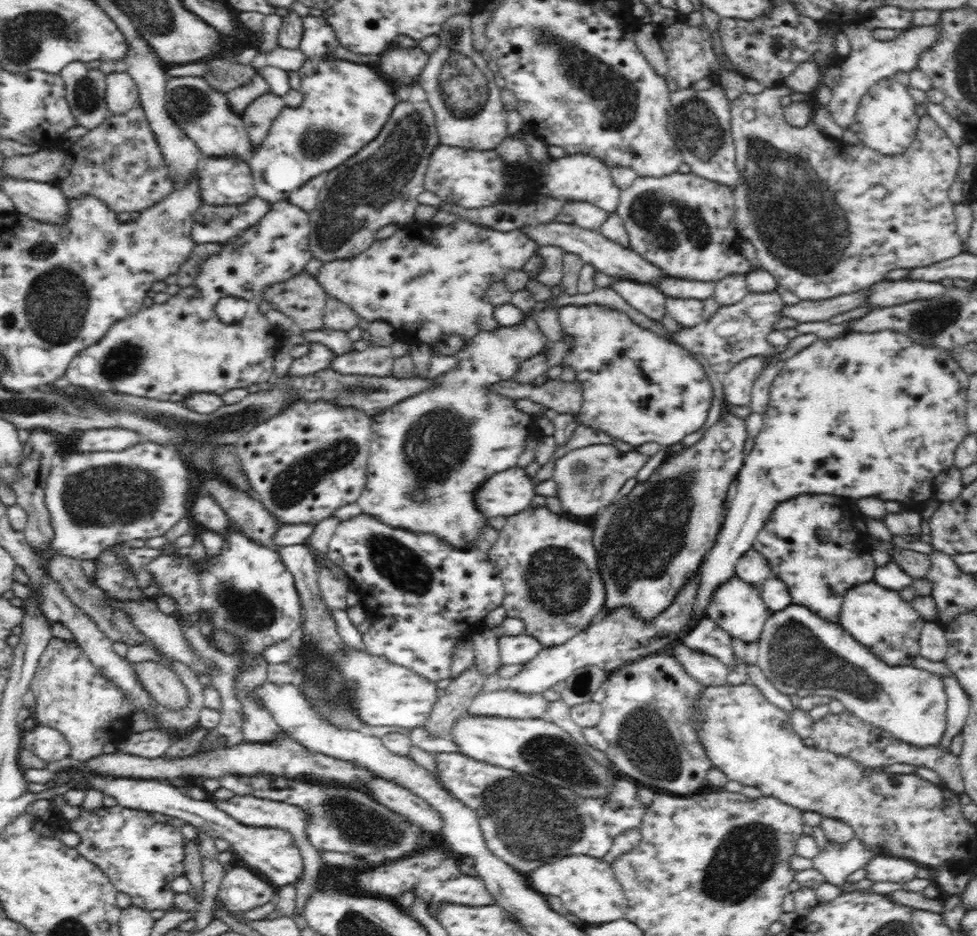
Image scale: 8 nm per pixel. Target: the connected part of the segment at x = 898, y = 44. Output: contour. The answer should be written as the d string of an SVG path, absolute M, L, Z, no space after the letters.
M862 23L843 24L841 31L848 37L851 51L847 57L841 58L841 74L832 88L832 97L827 109L834 122L843 129L849 128L852 124L860 100L874 84L877 84L876 82L888 76L892 77L898 72L907 74L910 70L918 68L918 56L924 50L932 48L941 34L936 25L922 26L908 29L896 38L879 41L871 36L871 30L865 28Z

